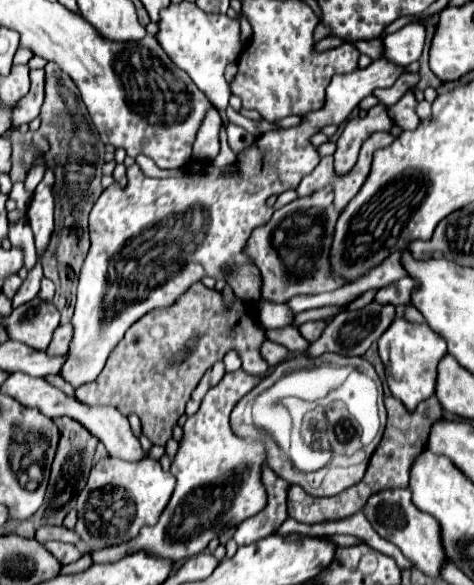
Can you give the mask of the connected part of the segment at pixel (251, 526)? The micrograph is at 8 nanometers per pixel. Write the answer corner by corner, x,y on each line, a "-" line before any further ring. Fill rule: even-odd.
269,466
263,468
263,484
267,488
267,508
263,508
259,514
253,518
241,522
237,526
237,532
233,540
243,546
243,544
253,544
255,538
265,538
273,532
279,530
279,526
289,518
287,514
287,490
289,486
285,480
281,480

